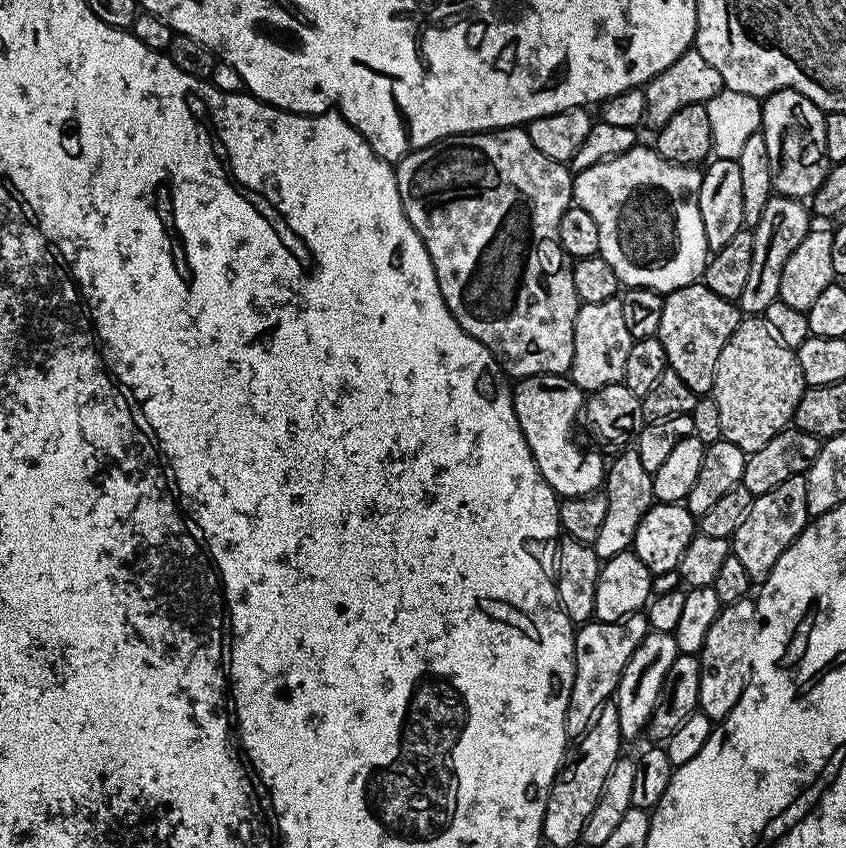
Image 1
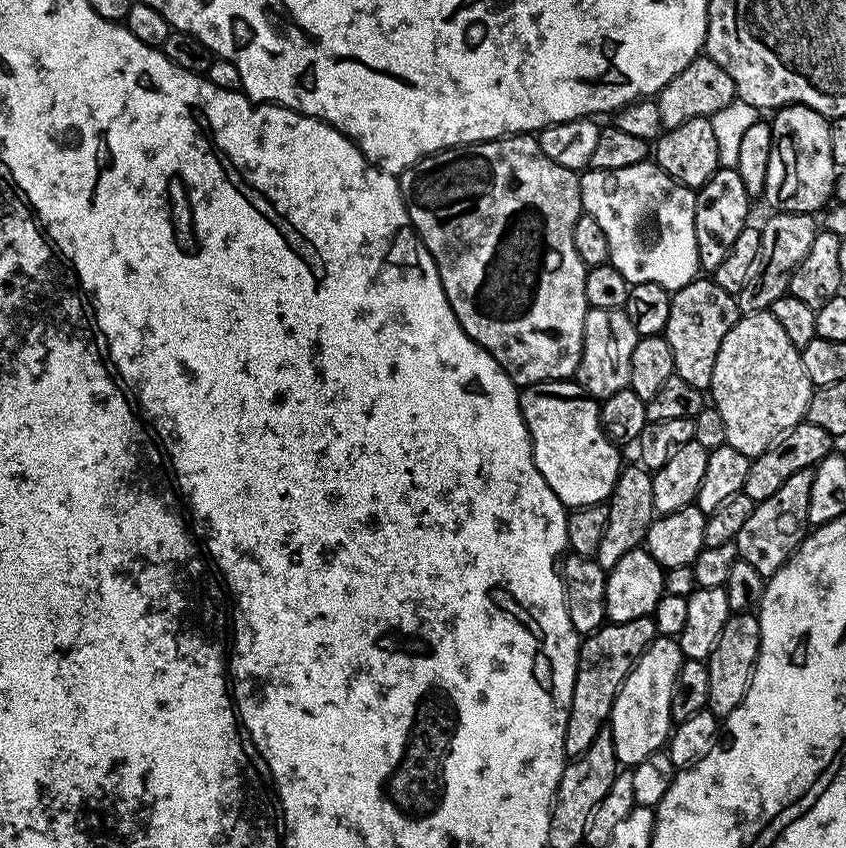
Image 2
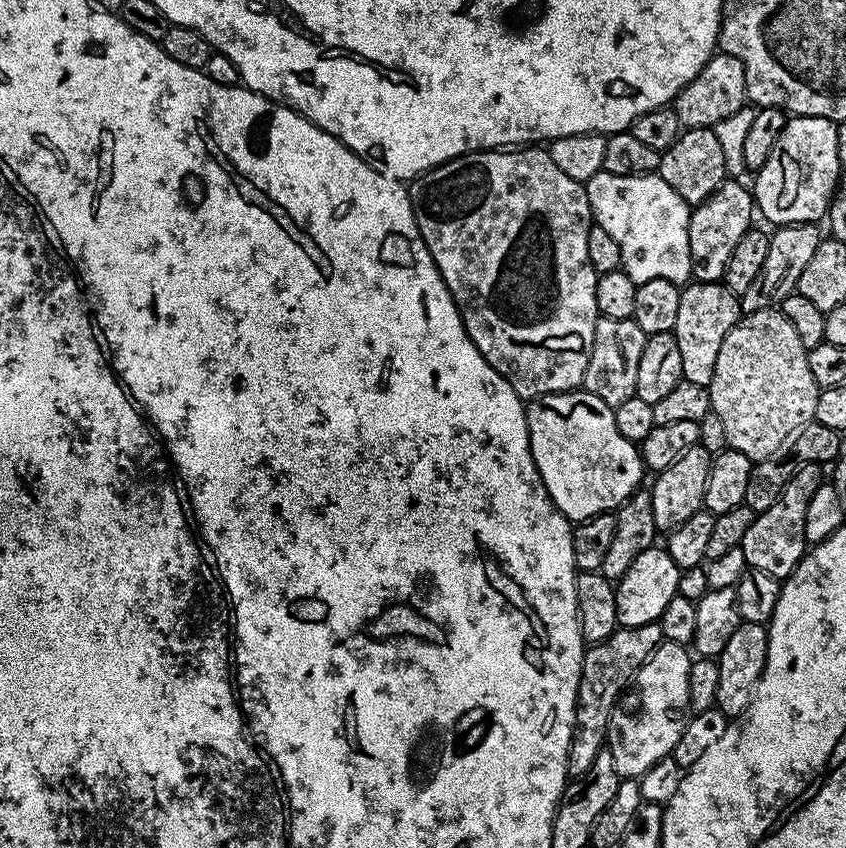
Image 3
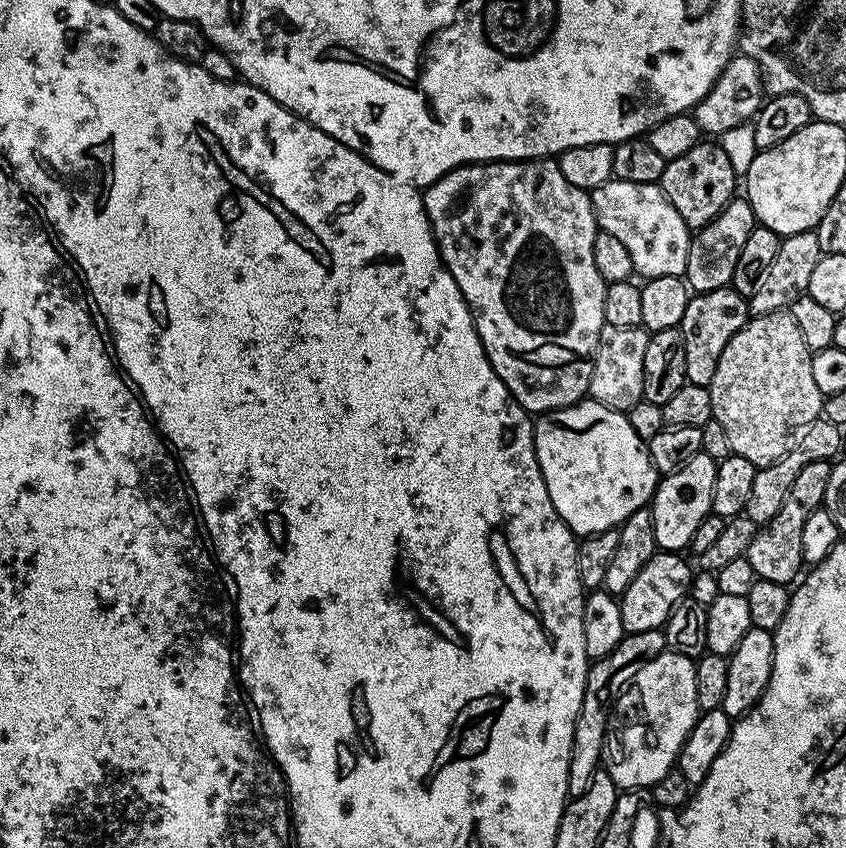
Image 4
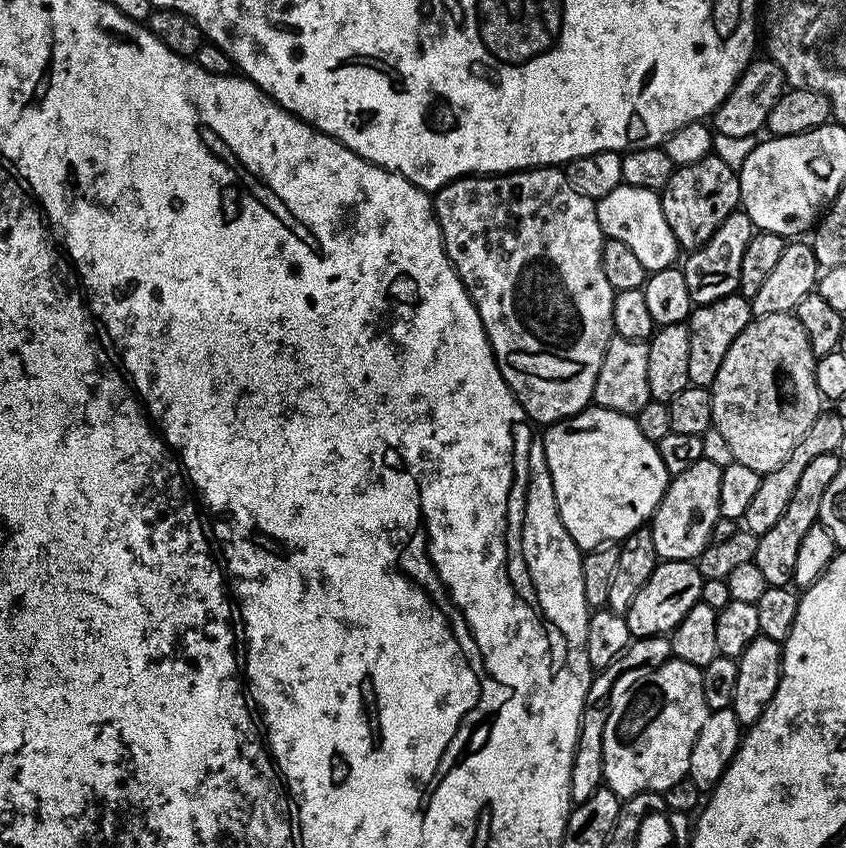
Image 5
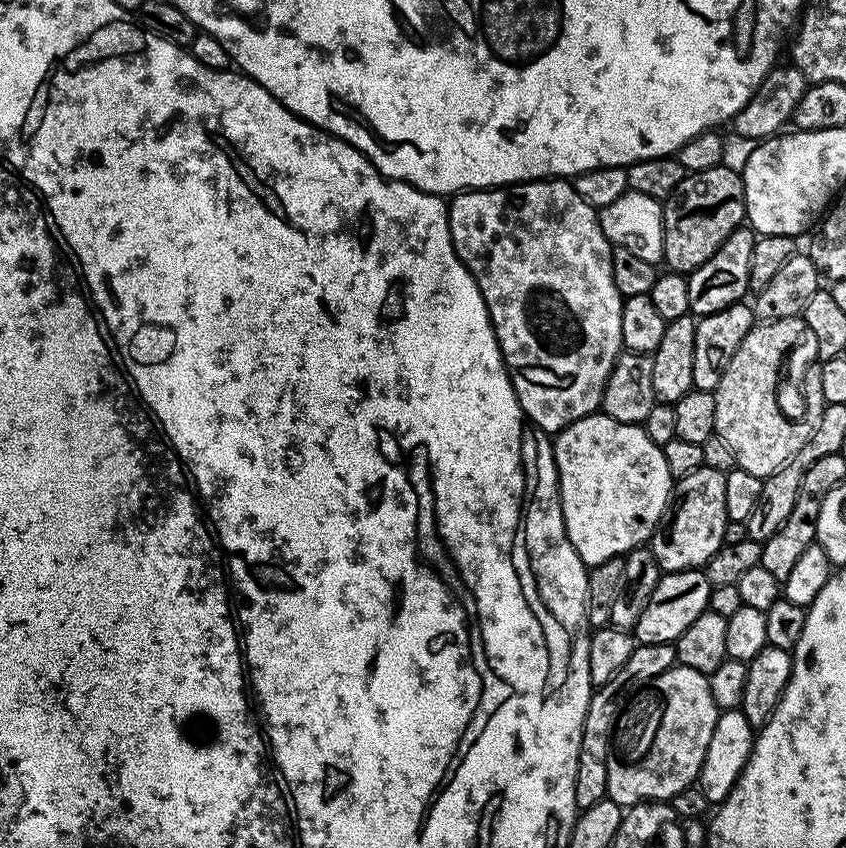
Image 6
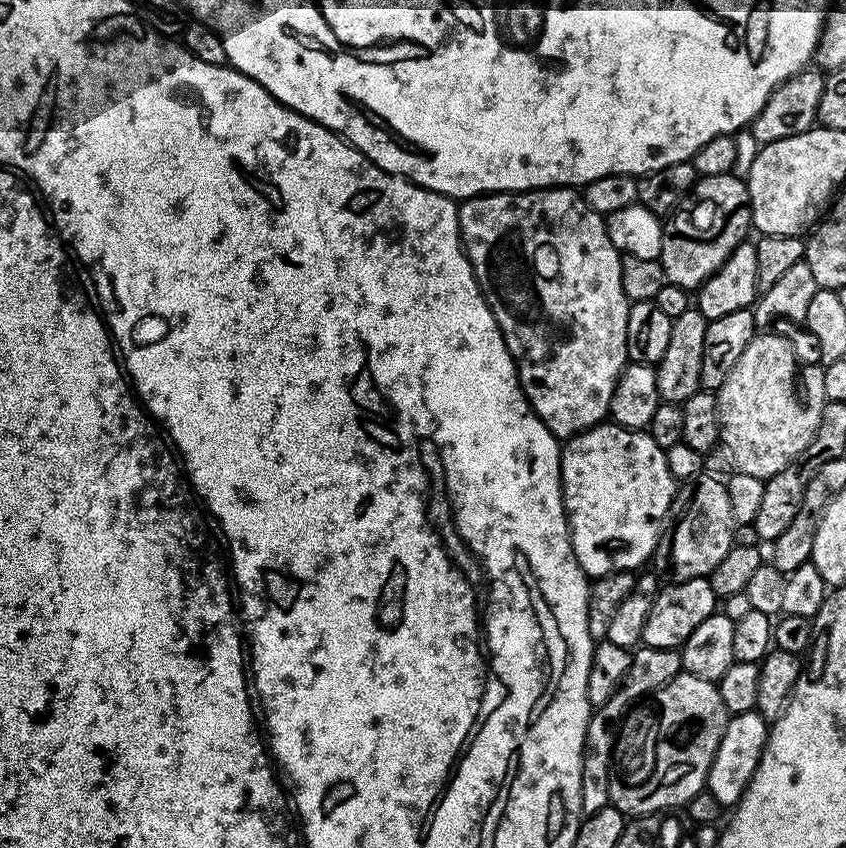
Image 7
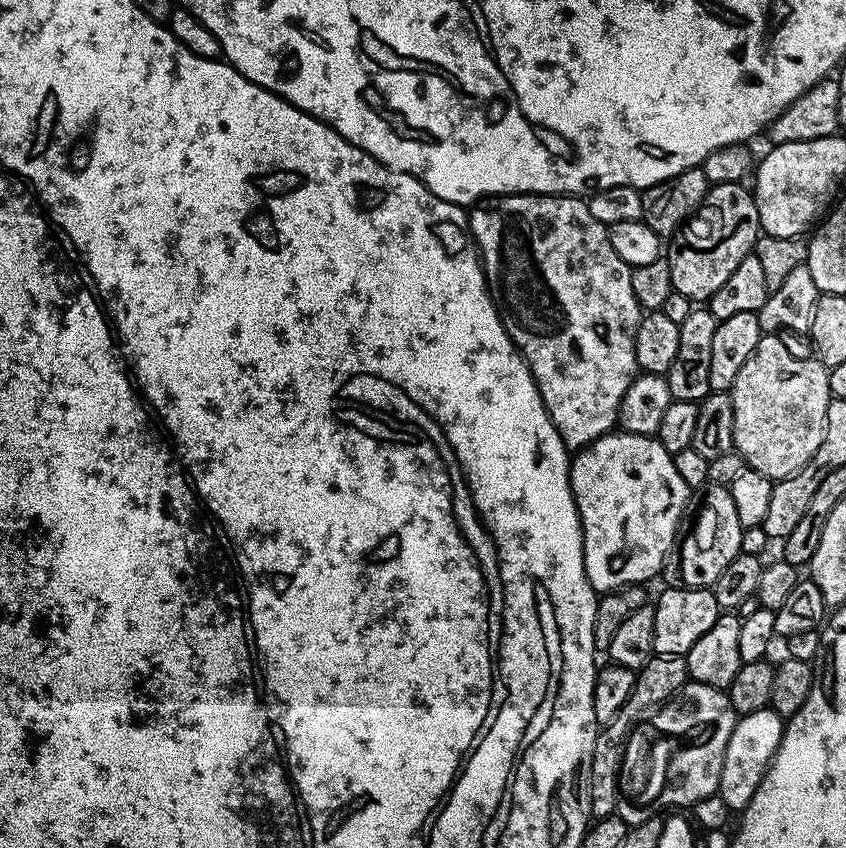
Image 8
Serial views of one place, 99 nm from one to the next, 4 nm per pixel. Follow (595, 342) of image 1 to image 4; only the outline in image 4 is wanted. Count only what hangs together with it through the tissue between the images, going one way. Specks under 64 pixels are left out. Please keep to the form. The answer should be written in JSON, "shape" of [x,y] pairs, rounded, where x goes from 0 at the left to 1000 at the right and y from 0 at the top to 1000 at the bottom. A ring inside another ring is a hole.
{"shape":[[[715,382],[702,427],[702,441],[697,446],[695,467],[721,479],[721,483],[741,487],[754,473],[761,471],[761,438],[759,427],[764,427],[764,408],[768,393],[765,387],[745,384],[721,384]]]}

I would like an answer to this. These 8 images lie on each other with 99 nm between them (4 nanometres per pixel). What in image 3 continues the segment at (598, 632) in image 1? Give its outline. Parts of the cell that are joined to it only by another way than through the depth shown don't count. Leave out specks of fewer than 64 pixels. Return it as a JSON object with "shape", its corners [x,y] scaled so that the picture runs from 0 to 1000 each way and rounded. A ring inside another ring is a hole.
{"shape":[[[774,735],[743,741],[729,739],[728,745],[721,748],[721,752],[691,763],[681,820],[676,874],[671,886],[673,916],[680,917],[693,913],[702,894],[707,894],[707,889],[715,886],[719,853],[723,846],[723,838],[730,834],[732,825],[728,824],[732,823],[733,815],[741,807],[743,810],[745,803],[751,798],[755,788],[766,779],[768,771],[773,771],[773,767],[778,767],[778,762],[785,756],[779,735]]]}

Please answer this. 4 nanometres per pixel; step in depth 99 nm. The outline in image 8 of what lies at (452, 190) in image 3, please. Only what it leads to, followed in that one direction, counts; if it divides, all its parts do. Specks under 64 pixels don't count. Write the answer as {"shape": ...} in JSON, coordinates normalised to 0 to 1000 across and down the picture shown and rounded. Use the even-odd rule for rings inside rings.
{"shape":[[[597,229],[566,237],[553,250],[553,271],[567,298],[567,310],[572,313],[572,331],[577,335],[577,346],[582,348],[593,384],[600,397],[605,400],[605,406],[624,428],[624,435],[636,455],[648,491],[652,494],[652,501],[660,507],[668,528],[684,531],[707,515],[725,508],[730,500],[735,465],[740,465],[748,443],[754,439],[749,422],[749,394],[754,389],[759,364],[757,357],[749,351],[747,316],[740,309],[735,309],[730,300],[726,300],[726,290],[721,290],[717,268],[712,262],[707,262],[702,252],[697,252],[694,239],[689,235],[680,231]]]}

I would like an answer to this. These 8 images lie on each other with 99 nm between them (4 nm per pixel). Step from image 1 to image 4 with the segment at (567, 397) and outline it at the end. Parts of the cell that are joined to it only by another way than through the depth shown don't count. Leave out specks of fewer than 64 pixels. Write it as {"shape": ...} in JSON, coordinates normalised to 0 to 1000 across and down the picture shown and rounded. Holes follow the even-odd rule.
{"shape":[[[691,469],[682,476],[656,481],[654,486],[637,487],[629,501],[629,520],[650,592],[655,592],[655,601],[660,601],[669,620],[682,633],[732,624],[749,601],[762,598],[775,581],[778,558],[771,548],[764,520],[749,512],[749,502],[745,502],[739,487],[721,483],[721,479],[712,479],[712,474]]]}

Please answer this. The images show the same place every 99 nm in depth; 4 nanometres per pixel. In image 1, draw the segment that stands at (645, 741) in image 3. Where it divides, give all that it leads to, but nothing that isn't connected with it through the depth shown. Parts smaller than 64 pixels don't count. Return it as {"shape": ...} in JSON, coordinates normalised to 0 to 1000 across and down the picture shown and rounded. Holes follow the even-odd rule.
{"shape":[[[770,743],[764,748],[764,752],[759,752],[759,757],[754,757],[754,767],[745,771],[745,781],[740,781],[740,790],[735,790],[735,800],[730,804],[726,822],[730,837],[730,856],[739,874],[762,867],[768,847],[773,842],[773,833],[778,828],[778,818],[783,814],[783,804],[797,785],[800,772],[796,746]]]}

